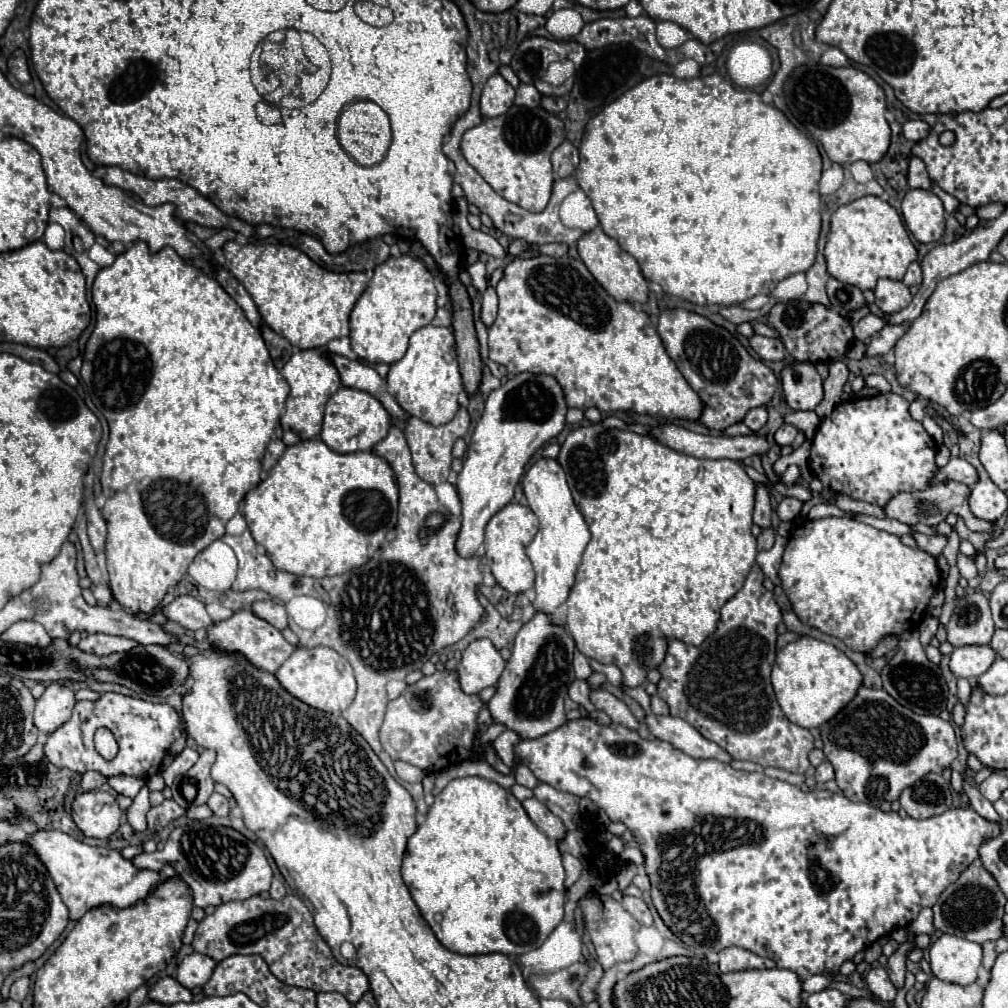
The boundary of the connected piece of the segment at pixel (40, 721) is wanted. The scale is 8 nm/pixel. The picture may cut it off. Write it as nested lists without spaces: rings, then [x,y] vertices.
[[[51,682],[43,696],[37,700],[35,708],[35,726],[43,734],[51,734],[61,724],[71,718],[71,710],[75,706],[75,692],[59,682]]]

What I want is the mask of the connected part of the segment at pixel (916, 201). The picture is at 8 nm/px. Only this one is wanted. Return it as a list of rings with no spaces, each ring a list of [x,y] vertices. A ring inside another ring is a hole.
[[[909,190],[901,202],[901,212],[911,234],[923,242],[937,242],[945,232],[945,208],[931,190]]]

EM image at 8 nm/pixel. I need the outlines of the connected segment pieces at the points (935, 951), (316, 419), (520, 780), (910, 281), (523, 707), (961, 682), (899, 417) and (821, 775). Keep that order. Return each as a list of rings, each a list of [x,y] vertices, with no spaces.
[[[941,934],[939,940],[929,948],[929,956],[933,976],[937,976],[943,982],[967,986],[977,980],[983,950],[979,944],[971,940]]]
[[[301,350],[289,358],[289,362],[281,370],[283,378],[291,386],[291,392],[285,402],[285,414],[281,418],[283,430],[293,430],[299,434],[301,440],[311,440],[319,436],[321,424],[323,424],[323,410],[331,394],[335,394],[341,386],[339,374],[327,354],[321,354],[317,350]]]
[[[519,766],[519,768],[515,770],[515,780],[517,780],[517,784],[527,786],[527,788],[535,788],[535,786],[539,784],[539,780],[531,774],[531,770],[529,770],[527,766]]]
[[[913,262],[907,268],[907,274],[903,278],[903,284],[905,286],[919,286],[921,284],[921,266],[919,266],[919,262]]]
[[[537,610],[529,622],[521,626],[513,642],[513,654],[497,682],[493,698],[487,702],[495,724],[503,724],[519,738],[539,738],[567,722],[563,700],[575,680],[573,674],[575,642],[565,626],[555,626],[551,616]]]
[[[959,678],[959,680],[957,680],[957,696],[959,696],[961,704],[967,706],[969,694],[971,694],[971,682],[969,682],[967,678]]]
[[[893,392],[847,400],[823,418],[811,448],[811,472],[827,490],[877,506],[899,490],[925,490],[935,472],[935,444],[921,422],[909,416],[909,402]]]
[[[823,760],[819,766],[817,766],[817,772],[815,772],[815,780],[817,782],[829,782],[835,778],[835,772],[833,772],[833,766],[831,762]]]

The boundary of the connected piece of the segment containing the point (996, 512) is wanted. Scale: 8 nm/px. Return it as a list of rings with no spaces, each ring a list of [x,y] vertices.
[[[983,476],[969,494],[969,508],[975,518],[997,524],[1007,512],[1007,496],[987,476]]]

